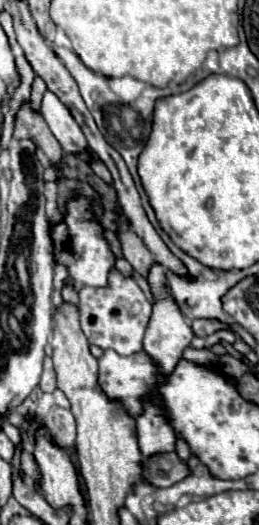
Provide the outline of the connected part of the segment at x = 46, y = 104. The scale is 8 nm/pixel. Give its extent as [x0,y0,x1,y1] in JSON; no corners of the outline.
[40,91,88,153]

